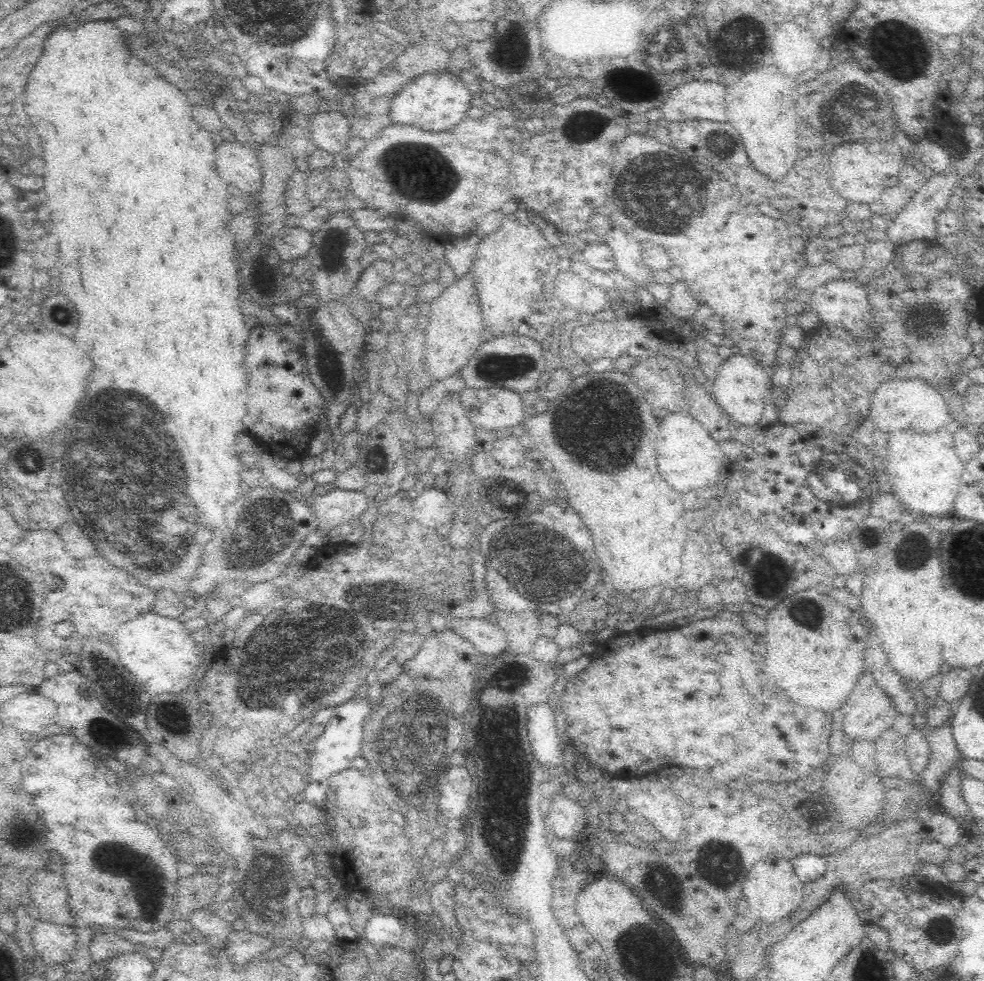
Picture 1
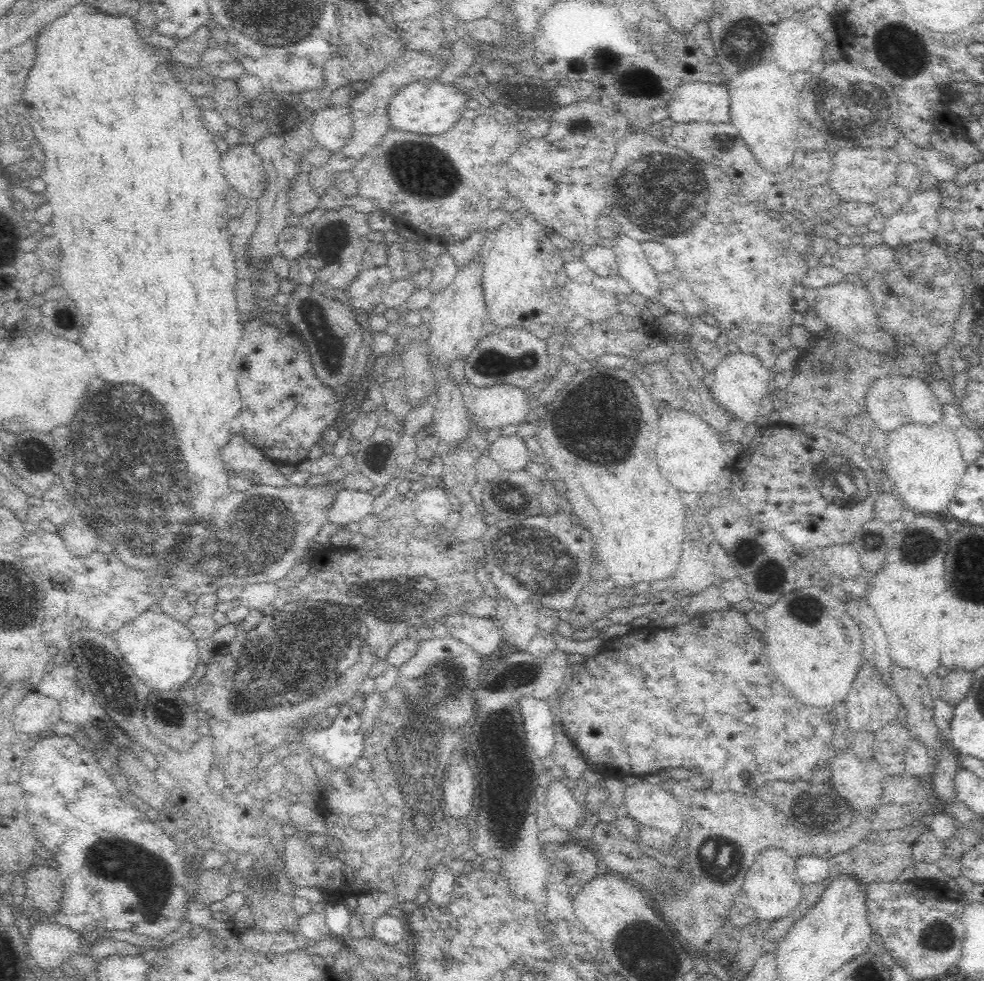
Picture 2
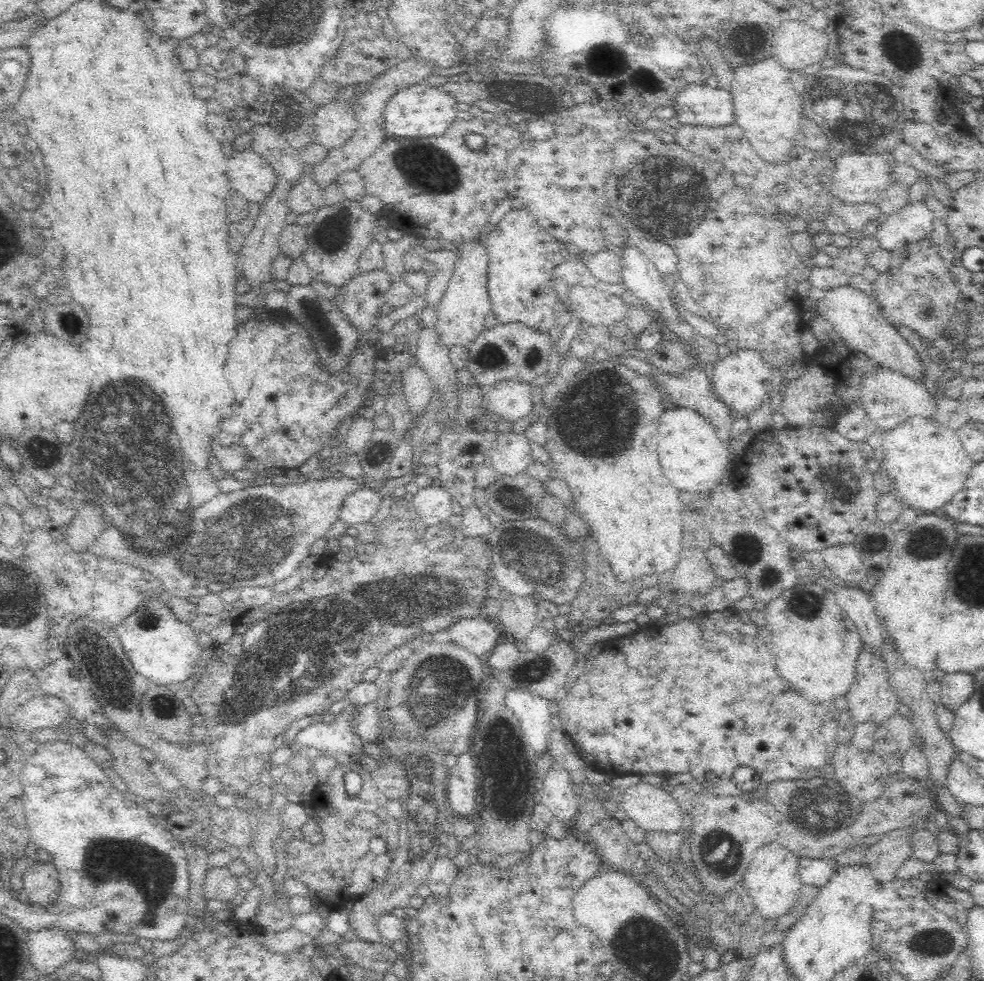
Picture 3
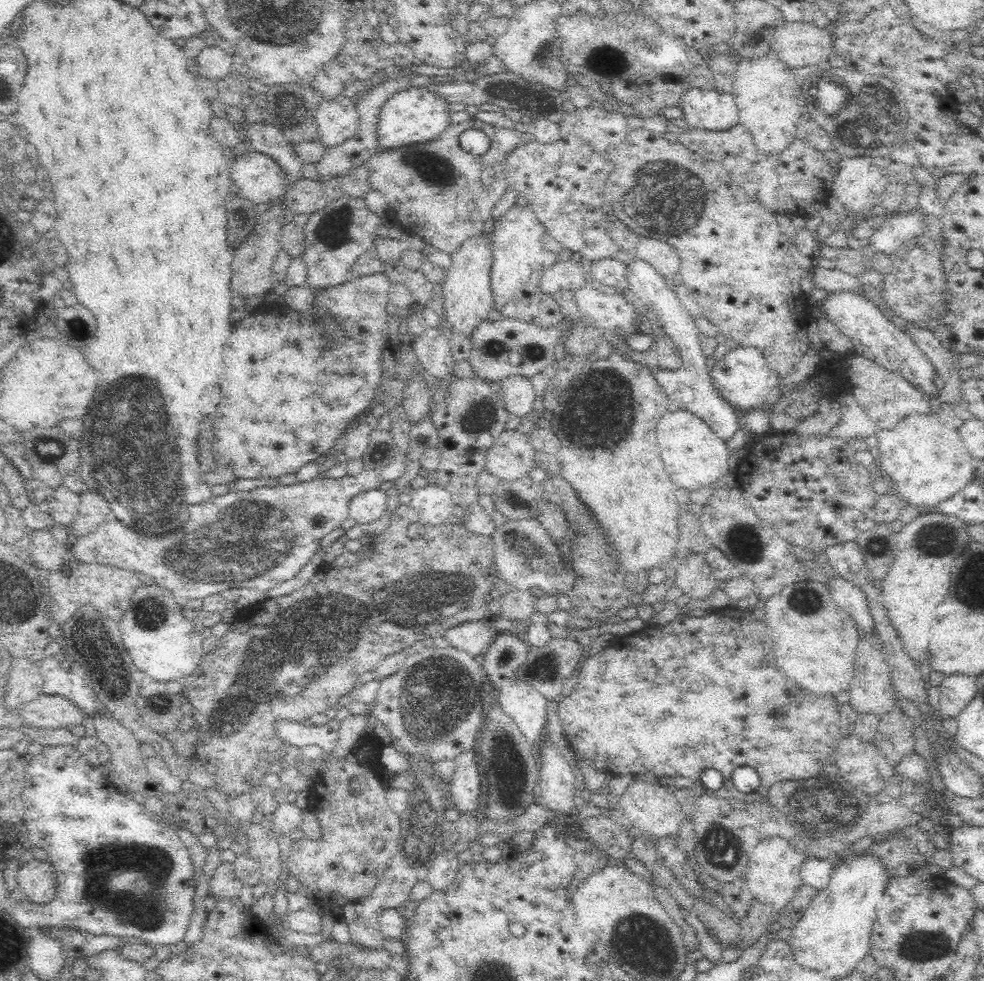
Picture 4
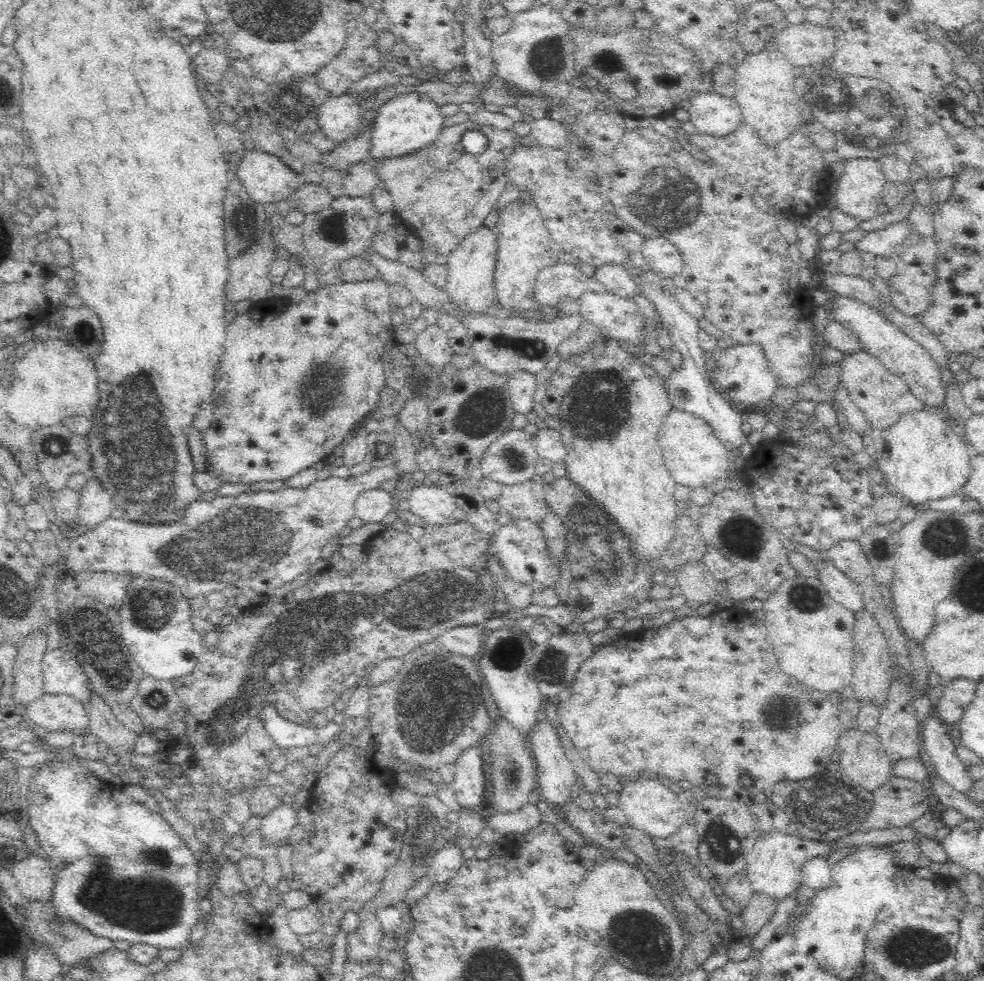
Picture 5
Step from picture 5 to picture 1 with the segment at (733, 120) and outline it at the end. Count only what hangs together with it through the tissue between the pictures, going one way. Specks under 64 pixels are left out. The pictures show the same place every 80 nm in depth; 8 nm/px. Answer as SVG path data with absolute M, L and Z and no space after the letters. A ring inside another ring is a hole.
M692 81L673 88L657 111L669 122L702 119L726 120L725 85L716 81Z

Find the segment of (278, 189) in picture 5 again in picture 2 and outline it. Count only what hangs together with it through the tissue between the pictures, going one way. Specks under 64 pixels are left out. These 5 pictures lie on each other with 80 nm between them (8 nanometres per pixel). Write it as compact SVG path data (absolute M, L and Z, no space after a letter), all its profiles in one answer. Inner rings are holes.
M250 144L228 148L226 154L222 154L220 170L240 194L259 199L267 185L266 171L260 157L254 152Z

